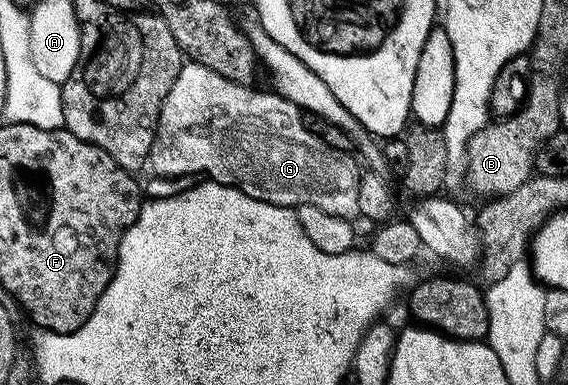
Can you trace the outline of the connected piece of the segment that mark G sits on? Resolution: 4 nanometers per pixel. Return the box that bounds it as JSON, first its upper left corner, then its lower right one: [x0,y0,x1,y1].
[148,63,360,218]

